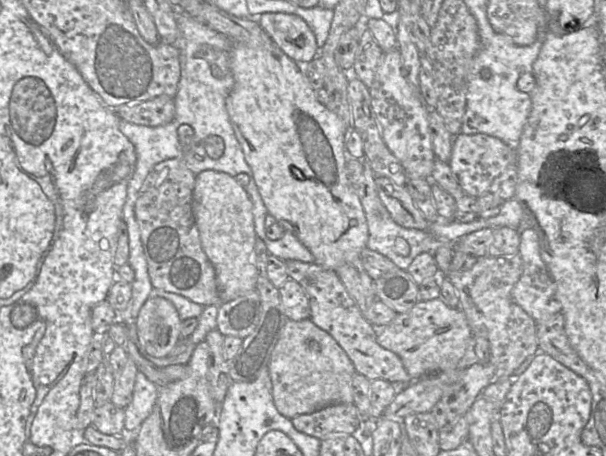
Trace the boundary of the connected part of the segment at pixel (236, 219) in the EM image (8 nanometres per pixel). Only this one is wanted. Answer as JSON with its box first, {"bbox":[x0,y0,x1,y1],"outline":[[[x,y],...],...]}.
{"bbox":[192,170,257,302],"outline":[[[205,170],[196,175],[192,211],[201,246],[214,267],[220,302],[256,290],[257,268],[253,253],[257,242],[252,202],[245,188],[227,173]]]}

